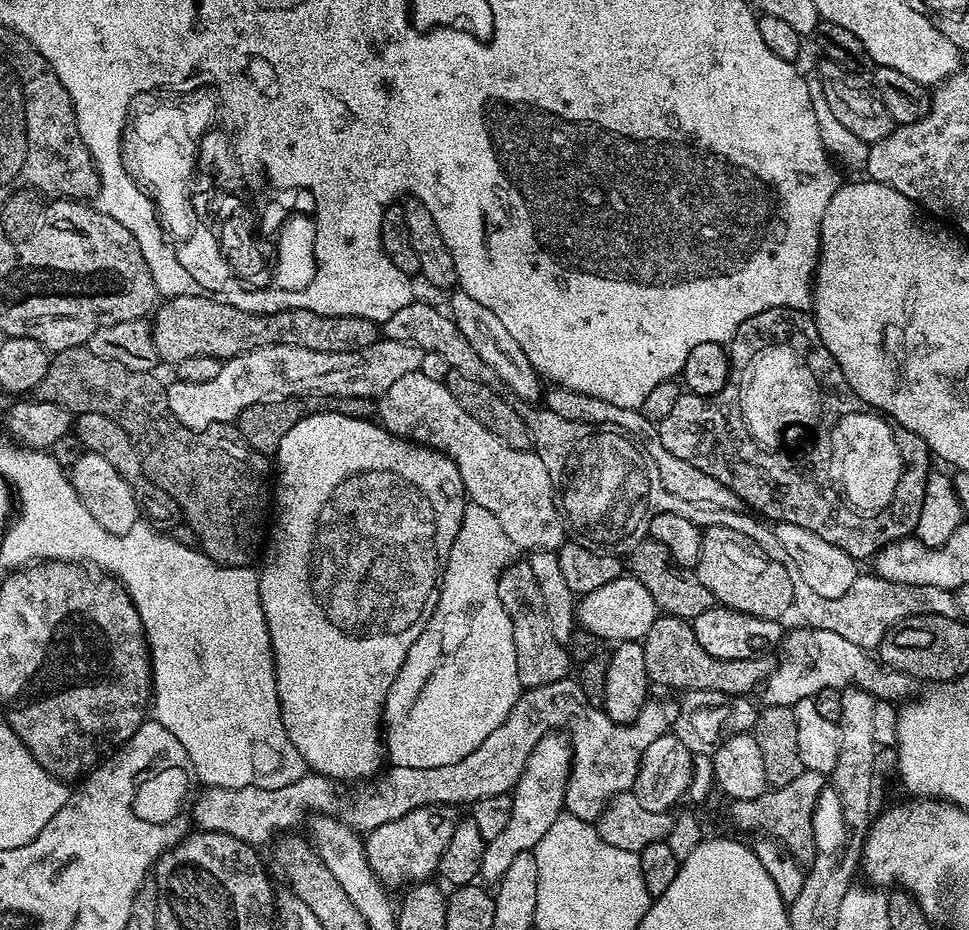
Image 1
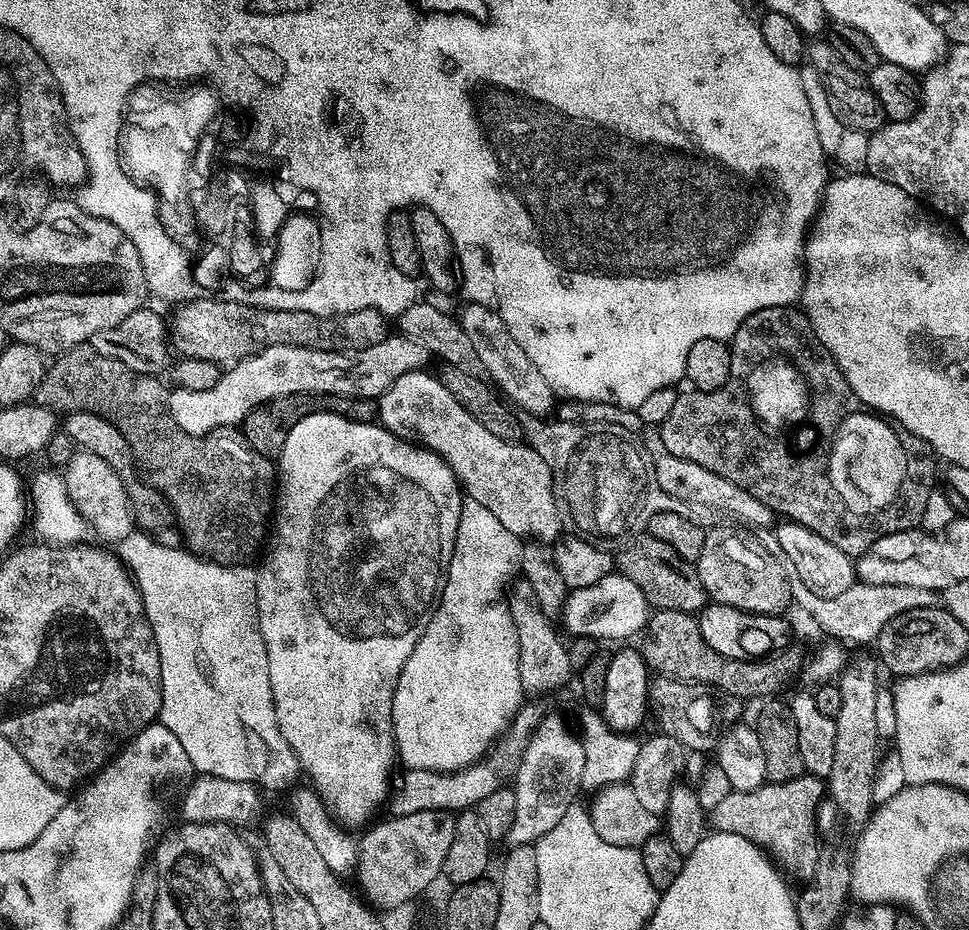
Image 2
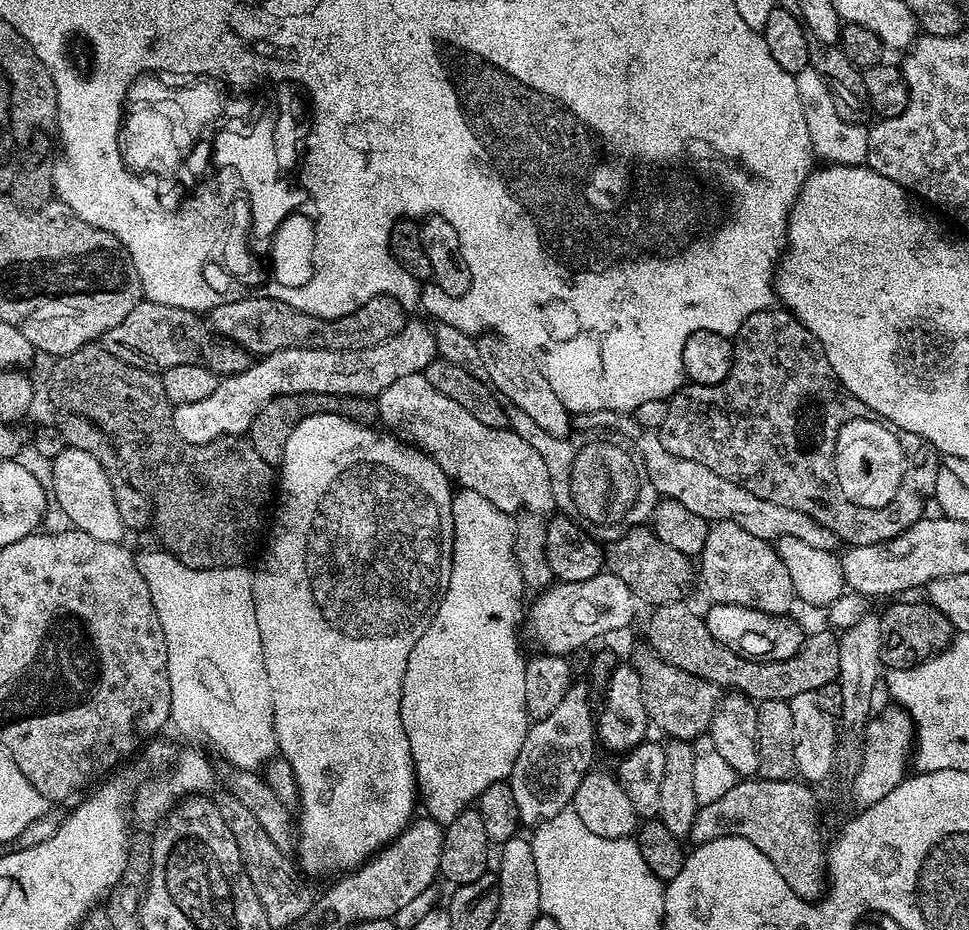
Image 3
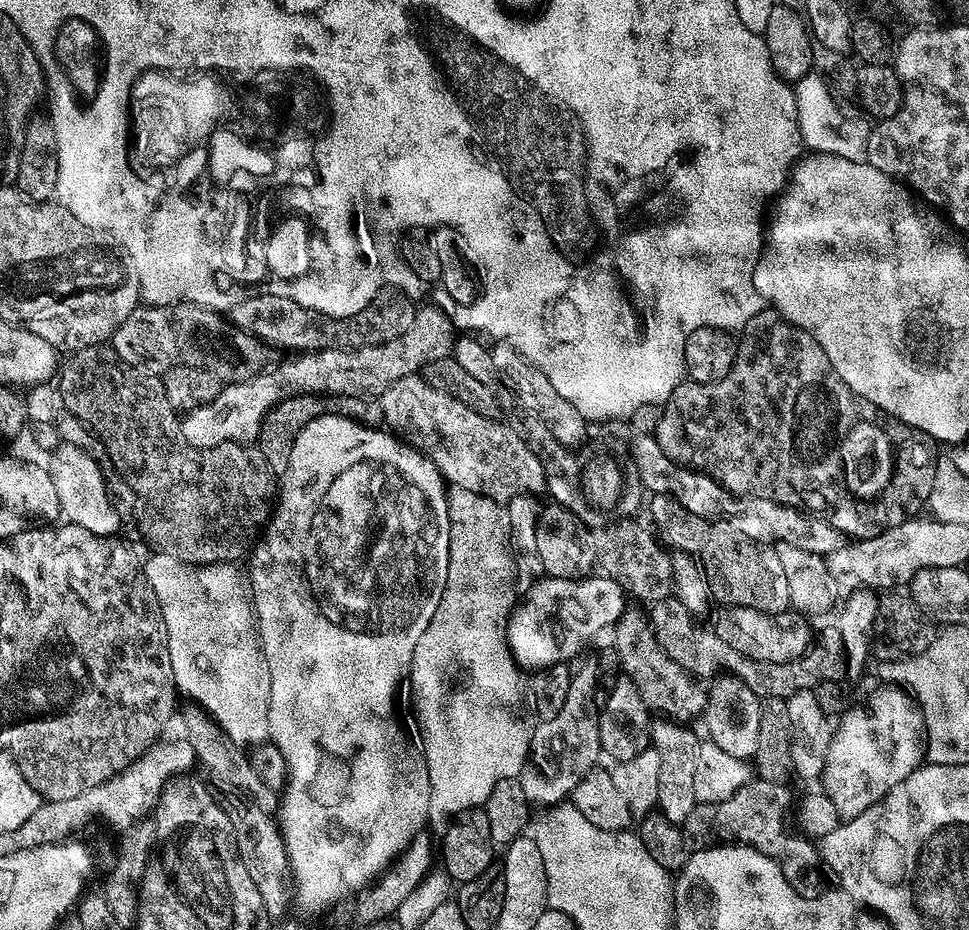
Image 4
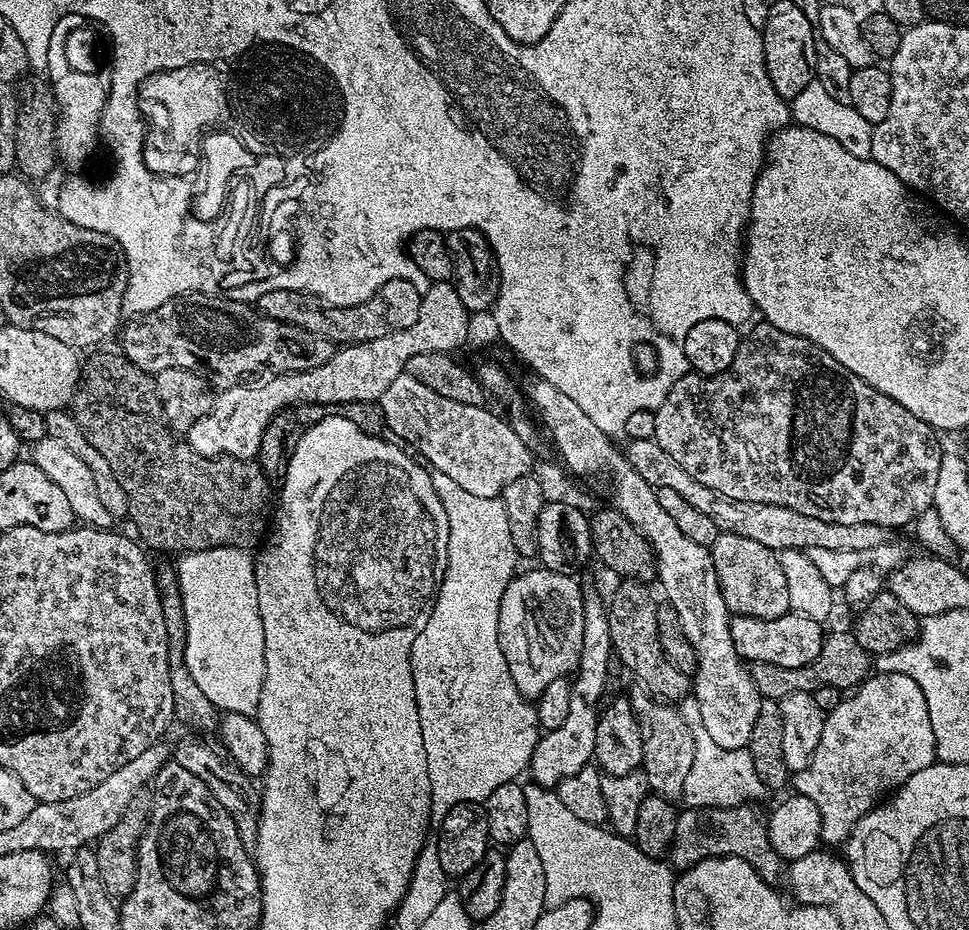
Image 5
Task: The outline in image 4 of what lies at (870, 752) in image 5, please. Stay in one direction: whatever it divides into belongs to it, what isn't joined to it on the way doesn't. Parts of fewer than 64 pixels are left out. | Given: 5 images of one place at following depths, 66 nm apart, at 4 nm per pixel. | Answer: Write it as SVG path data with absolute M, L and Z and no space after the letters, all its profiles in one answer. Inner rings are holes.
M880 686L868 696L861 708L849 707L835 725L832 741L826 750L822 792L833 800L841 821L855 820L862 810L878 803L902 778L906 778L926 760L924 716L911 692L900 686Z

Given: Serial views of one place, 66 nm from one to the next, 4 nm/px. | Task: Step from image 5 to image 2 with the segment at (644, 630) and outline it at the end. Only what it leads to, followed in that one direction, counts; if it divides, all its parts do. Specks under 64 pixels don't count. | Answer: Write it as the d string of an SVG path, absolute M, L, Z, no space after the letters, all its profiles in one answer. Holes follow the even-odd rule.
M657 675L648 685L650 712L653 717L656 715L656 720L660 723L659 731L674 738L689 753L711 753L717 747L716 711L720 704L716 701L716 696L717 693L707 684L688 684L684 680L675 680L673 676Z

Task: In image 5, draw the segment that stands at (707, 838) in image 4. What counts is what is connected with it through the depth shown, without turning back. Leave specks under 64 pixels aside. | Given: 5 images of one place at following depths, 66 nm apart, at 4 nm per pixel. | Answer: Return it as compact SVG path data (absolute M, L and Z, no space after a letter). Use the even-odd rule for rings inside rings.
M751 803L739 804L737 808L690 808L685 807L683 811L677 815L676 829L674 830L674 842L670 849L671 863L677 869L692 868L698 862L709 860L712 856L737 856L746 862L750 862L750 866L754 866L754 870L758 870L758 874L764 880L776 882L781 879L782 859L770 844L770 838L767 836L768 821L765 813L760 813L759 807L753 806Z

